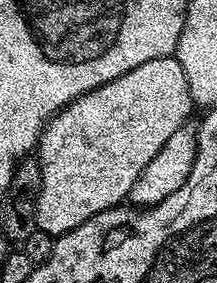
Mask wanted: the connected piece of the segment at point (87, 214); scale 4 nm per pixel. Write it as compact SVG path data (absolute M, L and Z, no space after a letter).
M176 55L151 58L151 62L143 62L143 66L135 66L135 70L127 70L127 74L123 74L119 78L115 78L87 94L83 94L77 100L72 100L66 108L61 109L45 125L45 131L41 133L39 141L39 153L41 152L41 156L39 155L41 189L37 199L37 231L46 232L49 236L56 238L67 234L71 230L75 230L77 226L83 226L83 222L87 222L95 214L99 214L108 208L118 207L128 197L131 186L135 186L135 180L139 178L139 174L143 174L143 169L147 167L147 162L151 162L151 158L155 158L155 154L159 154L159 150L163 150L163 145L167 142L167 138L171 138L171 134L175 134L175 130L179 130L184 124L190 123L191 117L189 115L193 111L195 111L195 105L191 98L191 90L187 86L187 74L183 74L183 66L179 66Z

